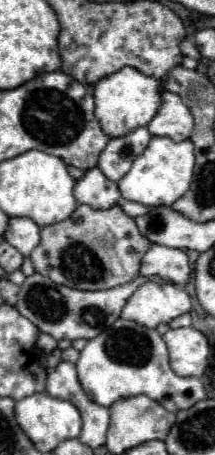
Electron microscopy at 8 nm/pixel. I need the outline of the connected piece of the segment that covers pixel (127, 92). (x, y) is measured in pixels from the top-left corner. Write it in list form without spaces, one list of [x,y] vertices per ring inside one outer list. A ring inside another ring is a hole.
[[[122,67],[114,75],[98,81],[94,85],[94,101],[96,101],[94,113],[102,125],[102,131],[108,137],[124,137],[134,129],[148,125],[160,107],[160,93],[162,91],[158,89],[156,79],[146,77],[144,73],[132,67]]]

